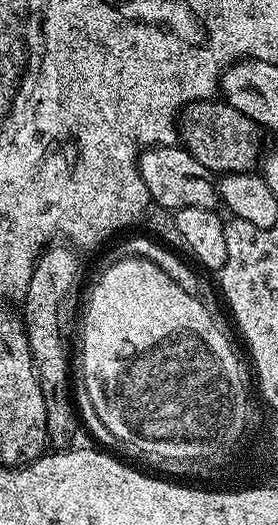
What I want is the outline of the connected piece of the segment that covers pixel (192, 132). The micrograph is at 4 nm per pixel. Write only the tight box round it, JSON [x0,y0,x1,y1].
[178,98,262,177]

